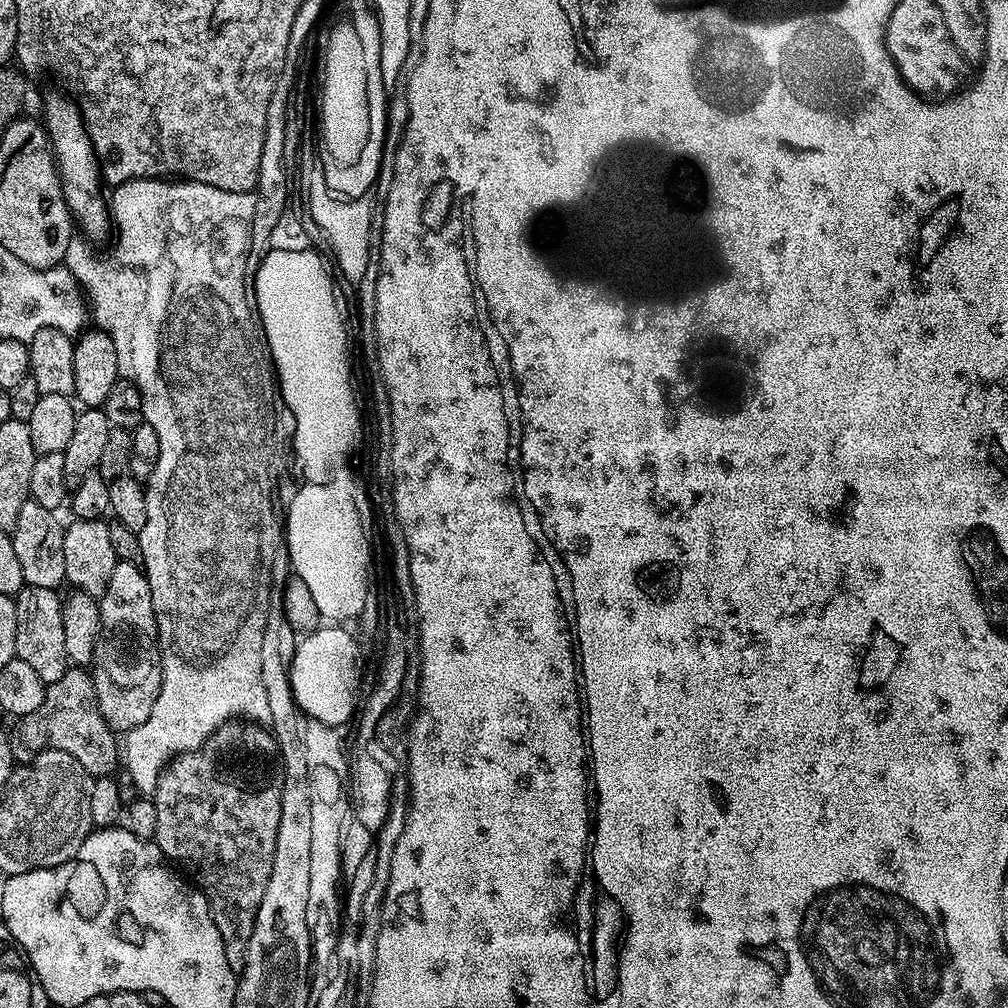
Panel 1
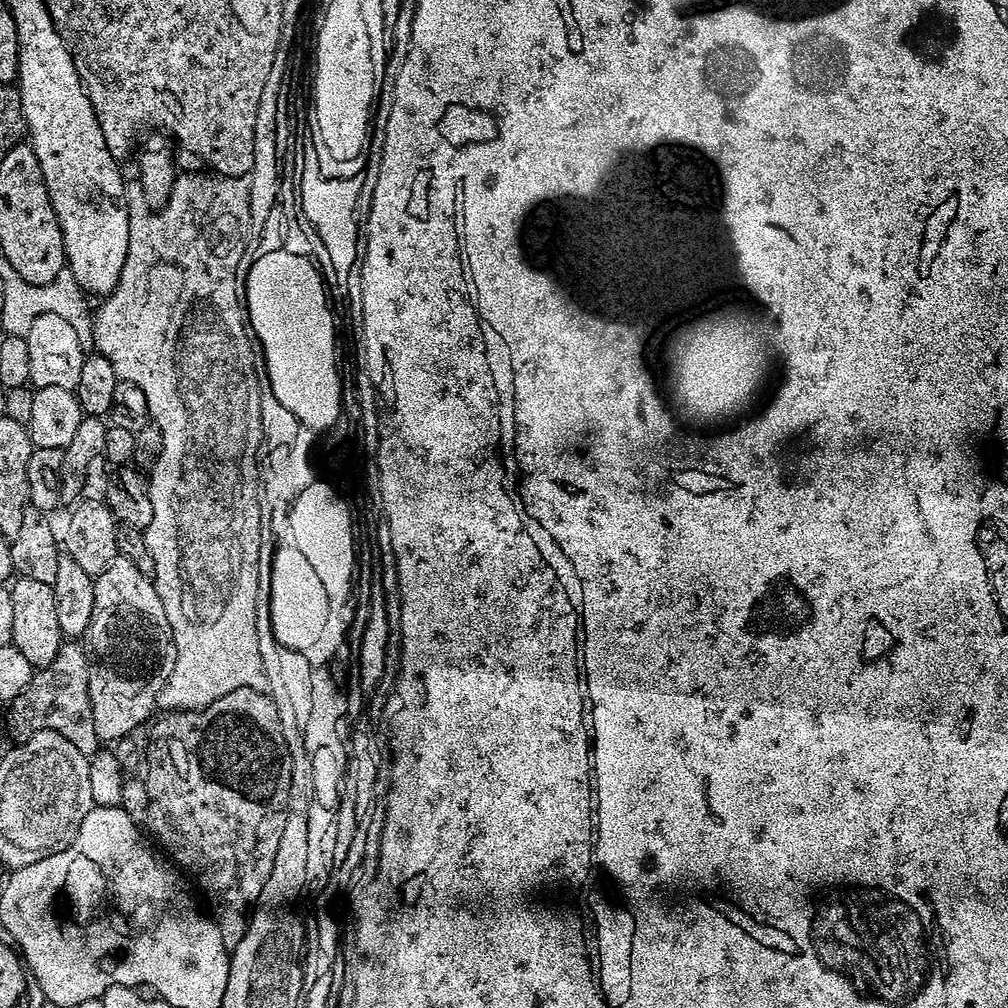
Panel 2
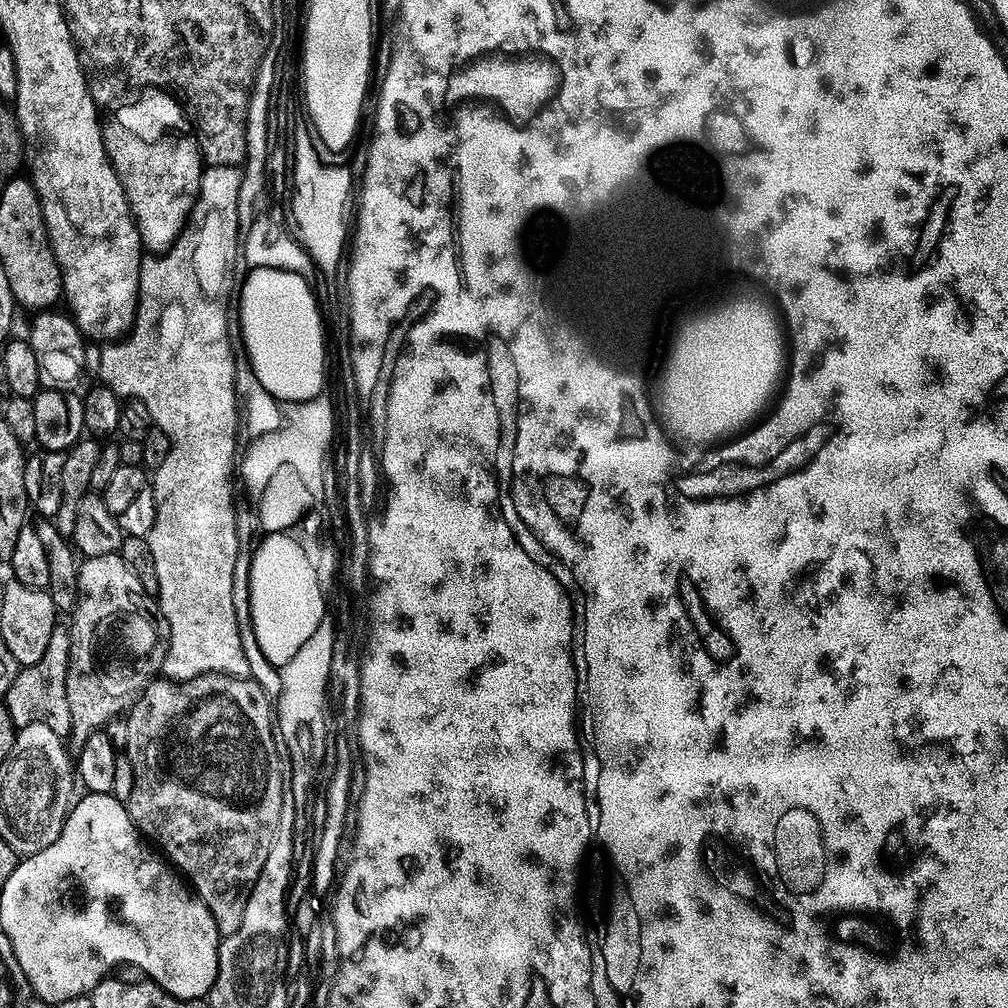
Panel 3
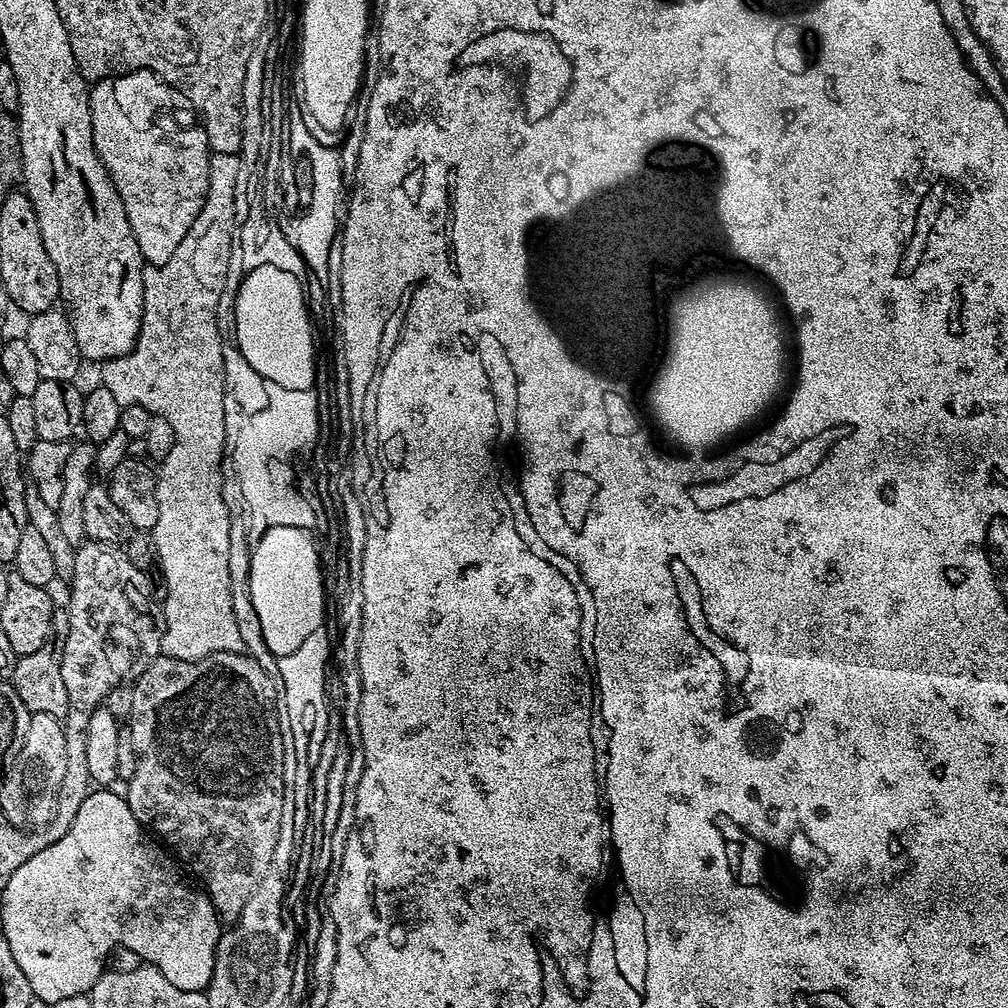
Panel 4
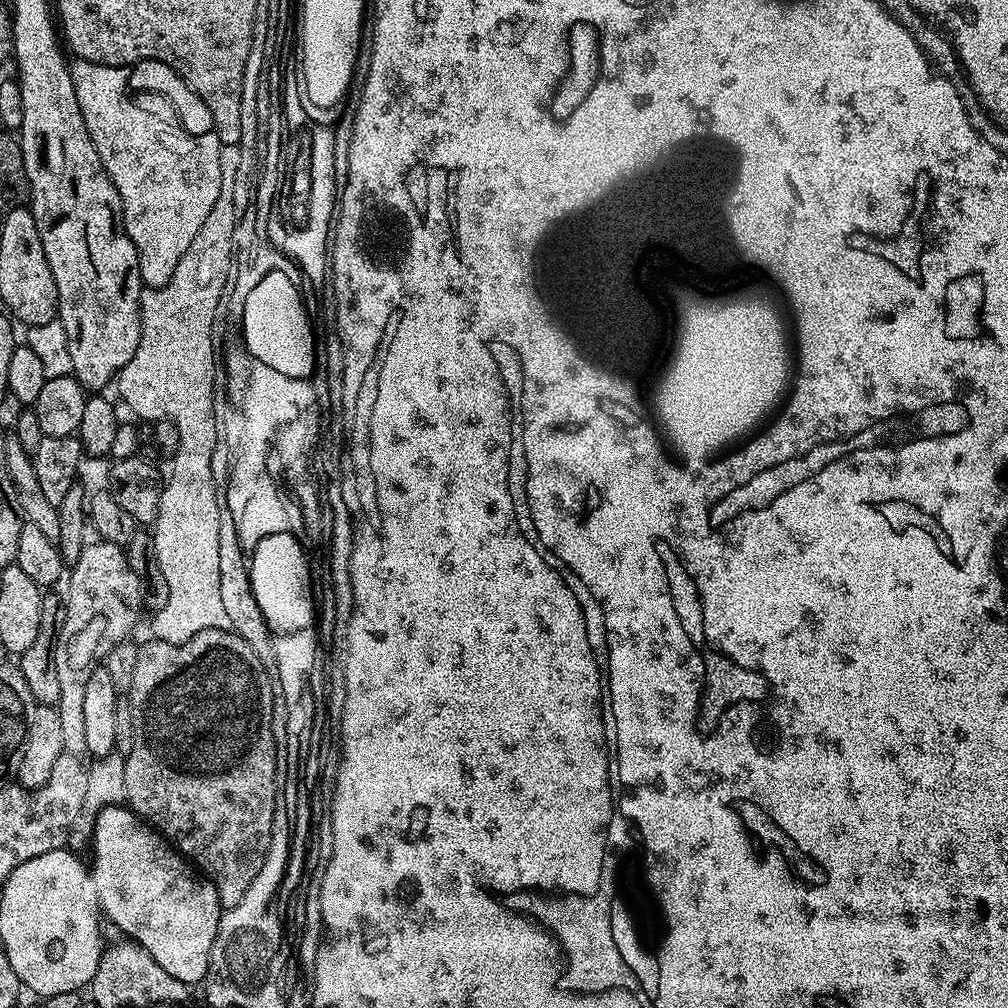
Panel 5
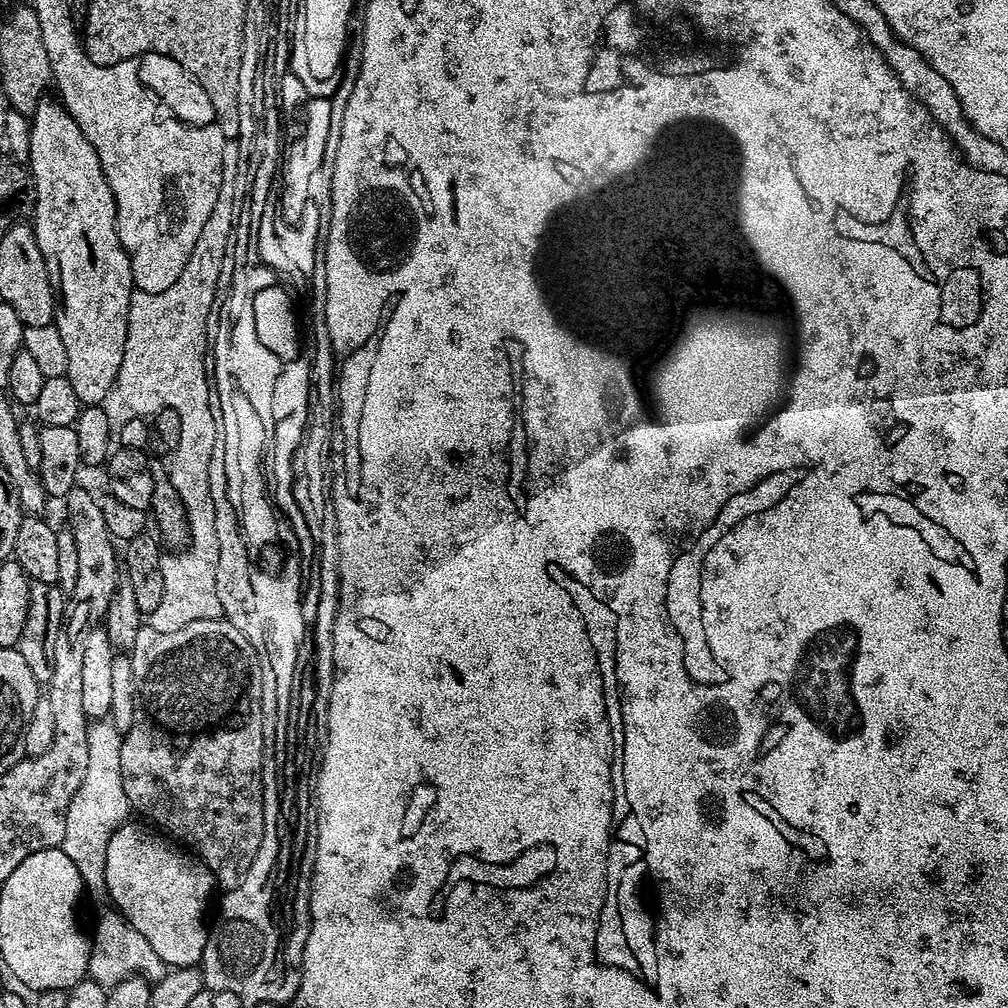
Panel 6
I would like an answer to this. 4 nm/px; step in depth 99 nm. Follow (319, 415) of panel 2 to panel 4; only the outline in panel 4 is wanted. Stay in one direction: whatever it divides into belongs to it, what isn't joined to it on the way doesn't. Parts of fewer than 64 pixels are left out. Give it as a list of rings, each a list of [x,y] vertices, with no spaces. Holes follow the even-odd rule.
[[[292,298],[268,300],[237,302],[234,337],[243,344],[245,354],[263,377],[287,389],[303,389],[312,376],[313,353],[308,349],[308,324],[304,324],[304,310]]]

